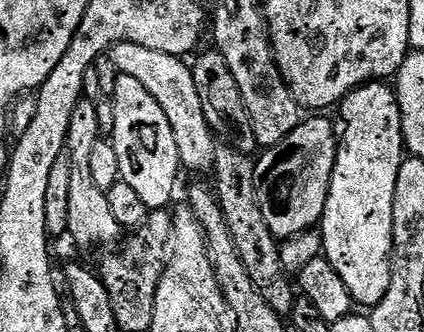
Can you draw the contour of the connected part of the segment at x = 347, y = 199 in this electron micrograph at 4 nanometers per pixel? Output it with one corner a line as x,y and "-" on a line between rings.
371,81
340,102
335,171
319,226
325,260
339,271
354,302
366,307
378,305
391,287
395,179
399,179
399,167
407,153
397,94
387,86

